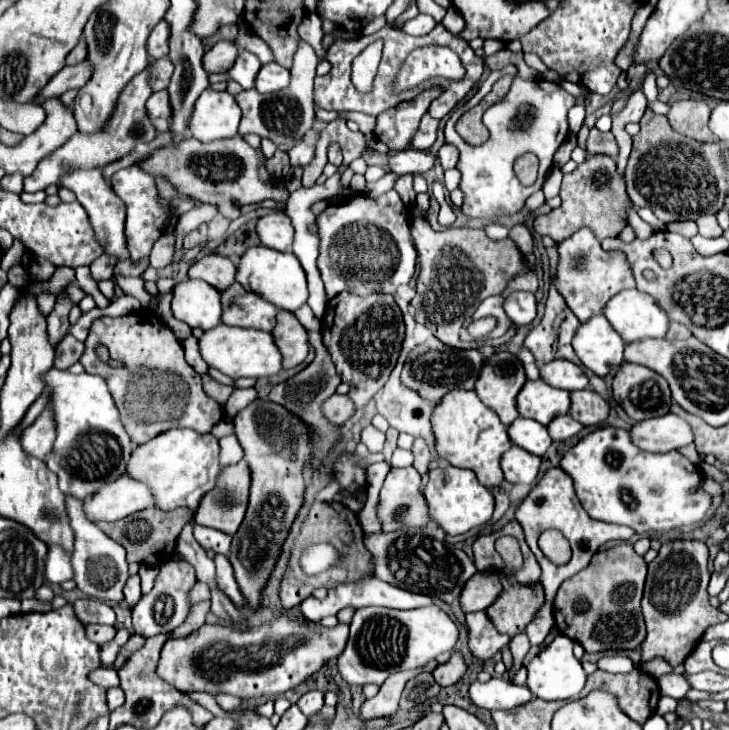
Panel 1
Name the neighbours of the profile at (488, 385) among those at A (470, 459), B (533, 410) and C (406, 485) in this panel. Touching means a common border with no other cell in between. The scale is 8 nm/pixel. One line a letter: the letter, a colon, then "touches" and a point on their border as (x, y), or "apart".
A: touches (489, 408)
B: touches (515, 398)
C: apart

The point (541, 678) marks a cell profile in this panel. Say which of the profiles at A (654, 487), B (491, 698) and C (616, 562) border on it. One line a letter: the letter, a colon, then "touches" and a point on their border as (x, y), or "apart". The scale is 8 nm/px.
A: apart
B: touches (529, 690)
C: touches (567, 636)

